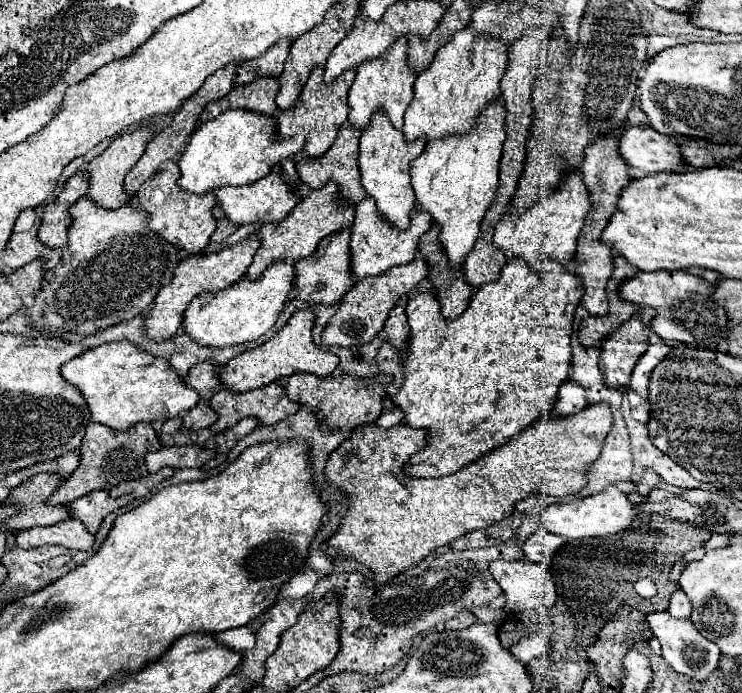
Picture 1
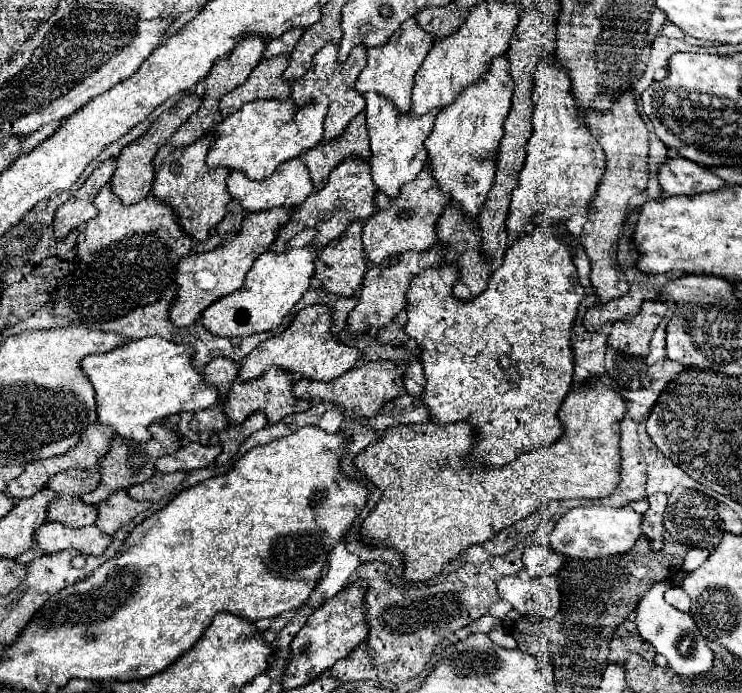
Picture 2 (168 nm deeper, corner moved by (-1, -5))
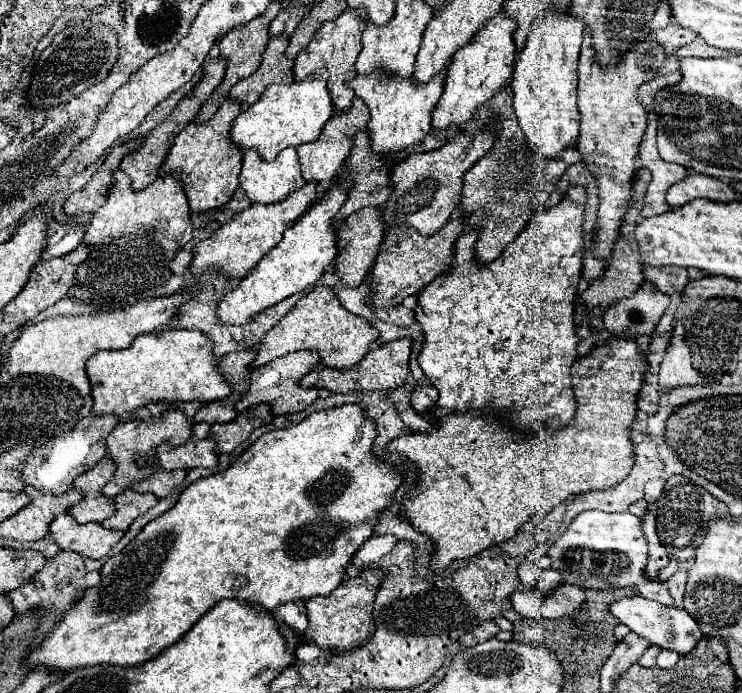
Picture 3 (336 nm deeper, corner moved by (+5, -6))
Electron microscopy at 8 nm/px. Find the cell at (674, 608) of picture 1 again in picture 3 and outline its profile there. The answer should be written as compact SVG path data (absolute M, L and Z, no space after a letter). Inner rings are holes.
M583 511L579 513L567 531L549 547L551 569L563 575L565 583L577 585L581 589L623 589L635 587L637 595L645 599L671 605L671 595L667 587L651 583L645 579L647 565L647 541L641 529L641 519L625 513L605 513L605 511Z

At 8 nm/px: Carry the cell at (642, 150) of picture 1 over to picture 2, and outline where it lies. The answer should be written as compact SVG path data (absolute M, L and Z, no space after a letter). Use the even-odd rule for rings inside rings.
M681 156L667 158L661 164L657 178L659 178L661 188L669 196L711 192L711 190L725 186L725 182L719 176L711 174L705 166L699 166L699 164L695 164L687 158L681 158Z

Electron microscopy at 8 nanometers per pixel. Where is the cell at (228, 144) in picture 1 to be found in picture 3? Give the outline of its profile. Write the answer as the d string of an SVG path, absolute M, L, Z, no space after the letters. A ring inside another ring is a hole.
M319 69L305 81L269 85L263 97L235 119L231 139L243 149L255 147L265 161L273 161L285 147L299 147L315 141L331 115L333 101L327 89L327 69Z

